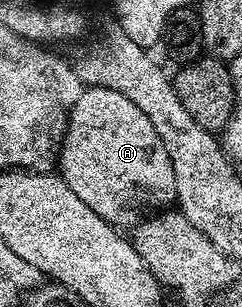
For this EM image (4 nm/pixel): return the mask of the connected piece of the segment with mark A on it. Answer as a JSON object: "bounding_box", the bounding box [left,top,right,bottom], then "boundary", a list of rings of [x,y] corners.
{"bounding_box":[58,86,176,228],"boundary":[[[89,86],[78,96],[78,104],[74,104],[68,117],[64,143],[60,145],[58,173],[78,200],[90,204],[102,220],[117,228],[135,227],[149,212],[171,207],[176,202],[174,164],[170,164],[170,152],[166,152],[166,144],[162,144],[162,136],[154,132],[150,116],[146,116],[134,100],[126,100],[122,92],[110,88]]]}

